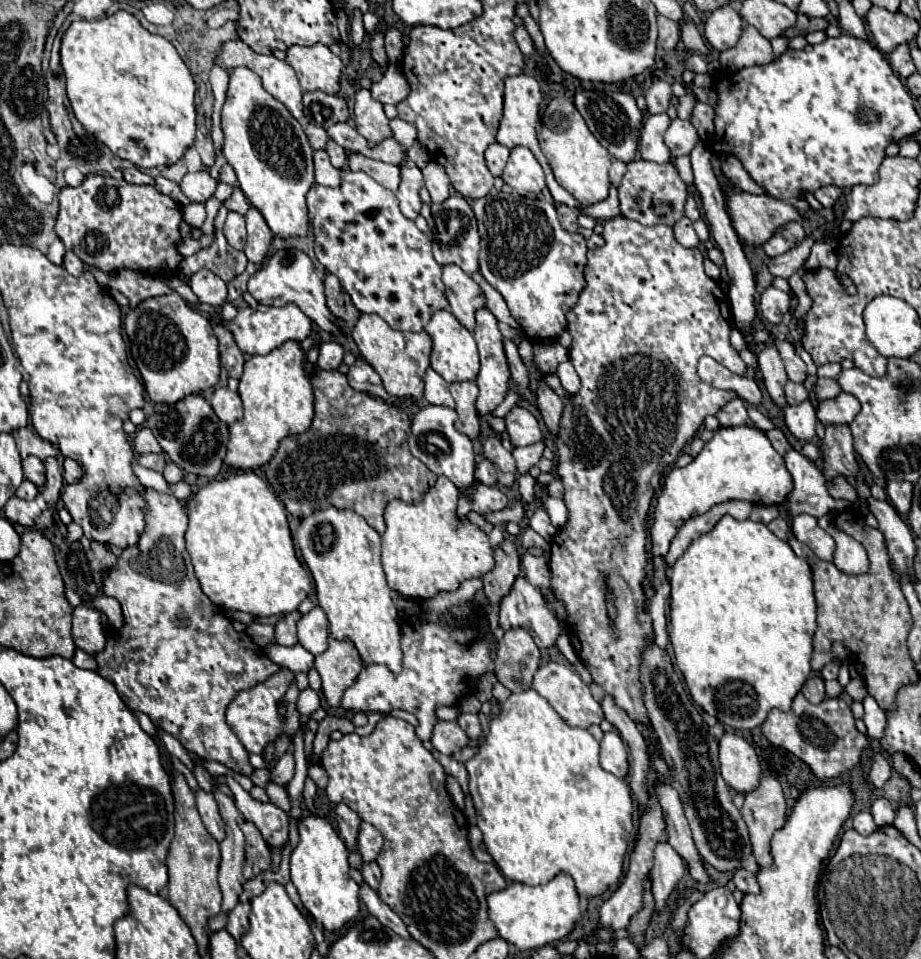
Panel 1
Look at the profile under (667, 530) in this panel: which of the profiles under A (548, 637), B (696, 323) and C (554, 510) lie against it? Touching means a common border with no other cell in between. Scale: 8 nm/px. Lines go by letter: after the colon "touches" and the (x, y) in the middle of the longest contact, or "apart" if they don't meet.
A: apart
B: touches (656, 495)
C: apart

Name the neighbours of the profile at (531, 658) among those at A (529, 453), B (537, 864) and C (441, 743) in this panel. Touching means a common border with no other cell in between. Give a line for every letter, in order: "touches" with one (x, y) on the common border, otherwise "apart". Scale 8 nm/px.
A: apart
B: touches (521, 691)
C: apart

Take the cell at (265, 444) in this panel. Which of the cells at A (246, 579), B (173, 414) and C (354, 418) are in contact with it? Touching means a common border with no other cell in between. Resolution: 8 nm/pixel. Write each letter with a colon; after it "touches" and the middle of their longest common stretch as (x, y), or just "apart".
A: touches (247, 470)
B: touches (227, 444)
C: touches (313, 414)

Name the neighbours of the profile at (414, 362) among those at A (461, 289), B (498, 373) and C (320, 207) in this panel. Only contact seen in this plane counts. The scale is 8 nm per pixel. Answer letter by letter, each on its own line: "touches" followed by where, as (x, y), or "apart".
A: apart
B: apart
C: touches (389, 324)

